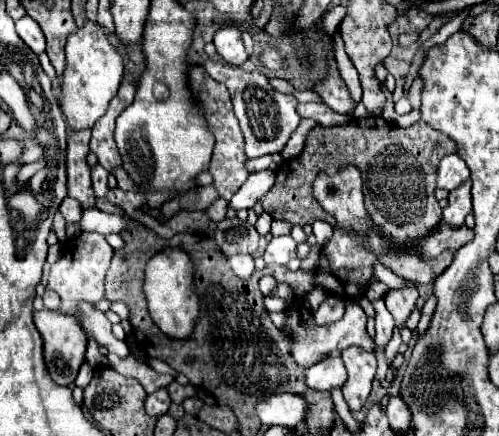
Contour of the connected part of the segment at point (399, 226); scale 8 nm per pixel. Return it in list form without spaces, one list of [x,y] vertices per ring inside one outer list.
[[[376,116],[350,120],[346,124],[330,128],[316,126],[306,138],[302,156],[290,158],[288,162],[284,160],[280,164],[280,168],[276,170],[274,186],[258,202],[274,220],[288,220],[300,226],[312,224],[316,220],[326,220],[334,226],[332,216],[316,216],[316,198],[312,194],[312,184],[318,172],[336,172],[340,166],[352,164],[362,172],[366,210],[372,214],[374,224],[382,230],[382,236],[396,244],[396,252],[392,256],[382,256],[382,264],[402,278],[428,284],[434,282],[452,264],[454,252],[448,250],[438,258],[418,260],[418,256],[406,244],[428,236],[428,232],[432,232],[432,228],[436,228],[436,222],[440,222],[442,218],[442,208],[438,206],[434,190],[436,170],[440,160],[446,156],[446,146],[448,154],[456,152],[454,142],[444,132],[428,126],[424,120],[418,120],[408,128],[400,128]]]

